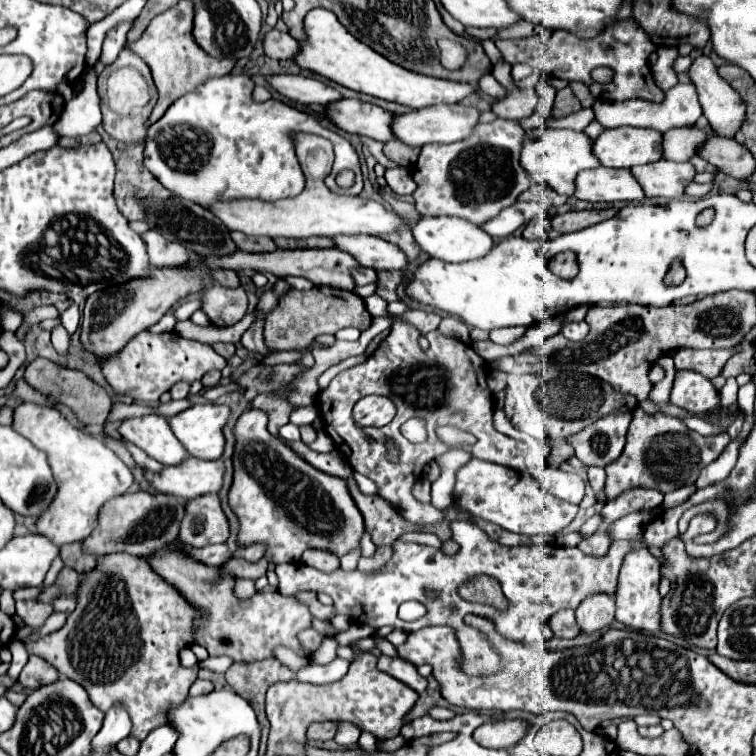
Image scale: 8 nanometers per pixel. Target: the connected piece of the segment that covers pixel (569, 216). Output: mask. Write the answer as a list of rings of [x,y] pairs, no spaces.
[[[583,210],[583,212],[565,212],[559,214],[557,218],[551,220],[553,226],[557,226],[559,234],[569,234],[569,232],[579,232],[583,228],[589,228],[597,222],[603,222],[607,218],[615,216],[615,210]]]

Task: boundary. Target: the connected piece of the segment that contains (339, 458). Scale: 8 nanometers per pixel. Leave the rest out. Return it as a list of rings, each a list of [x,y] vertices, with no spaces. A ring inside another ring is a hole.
[[[282,439],[284,442],[286,442],[305,462],[309,462],[313,468],[317,468],[317,470],[321,470],[321,472],[325,472],[325,474],[331,474],[331,476],[339,476],[339,478],[351,478],[351,474],[353,474],[353,468],[349,466],[349,462],[347,462],[347,458],[343,456],[343,454],[339,454],[337,450],[333,450],[333,452],[329,452],[329,454],[319,454],[319,452],[315,452],[315,450],[311,450],[309,446],[305,446],[301,440],[299,442],[288,442],[284,439]]]

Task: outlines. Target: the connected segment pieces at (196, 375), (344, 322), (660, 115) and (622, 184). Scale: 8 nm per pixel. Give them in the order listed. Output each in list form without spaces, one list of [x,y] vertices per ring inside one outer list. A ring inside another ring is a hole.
[[[145,330],[131,338],[115,358],[101,362],[101,370],[115,392],[127,394],[135,402],[159,402],[161,394],[167,392],[175,382],[201,380],[209,370],[223,370],[225,364],[225,358],[219,356],[209,344],[181,338],[175,332],[153,334]]]
[[[313,286],[311,290],[289,290],[279,298],[277,306],[263,318],[265,342],[271,350],[299,350],[307,348],[319,334],[335,334],[341,328],[353,326],[367,330],[373,318],[365,308],[365,302],[355,292],[331,288],[331,286]]]
[[[677,84],[673,88],[669,88],[665,92],[663,102],[647,102],[647,100],[625,100],[625,102],[603,102],[603,100],[595,100],[593,104],[593,112],[595,112],[595,120],[603,126],[603,128],[617,128],[617,126],[645,126],[645,128],[655,128],[659,132],[671,130],[671,128],[683,128],[683,126],[691,126],[697,122],[697,118],[703,114],[699,98],[697,98],[697,90],[695,86],[689,84]]]
[[[605,166],[585,170],[577,176],[575,186],[575,198],[587,202],[641,202],[645,198],[641,184],[633,178],[633,172],[629,170]]]

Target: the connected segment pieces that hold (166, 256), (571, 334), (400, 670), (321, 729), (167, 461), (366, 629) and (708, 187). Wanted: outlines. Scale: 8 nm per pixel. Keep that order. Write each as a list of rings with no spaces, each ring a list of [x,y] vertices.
[[[157,230],[145,232],[143,240],[147,244],[149,260],[155,268],[177,268],[179,270],[179,268],[189,266],[187,250],[181,244],[169,242],[167,238],[163,238]]]
[[[571,322],[561,330],[561,334],[573,342],[579,342],[589,334],[589,326],[587,326],[587,322]]]
[[[379,656],[379,670],[383,670],[383,672],[387,672],[387,674],[391,674],[393,678],[397,678],[397,680],[401,680],[403,684],[407,684],[409,688],[413,688],[415,692],[425,692],[425,688],[427,688],[427,678],[423,678],[419,672],[417,672],[417,668],[411,664],[411,662],[407,662],[407,660],[403,660],[403,658],[389,658],[389,656]]]
[[[321,722],[309,726],[309,740],[333,740],[337,734],[337,722]]]
[[[141,416],[129,418],[119,426],[123,438],[145,450],[151,458],[165,466],[177,466],[187,458],[185,446],[175,438],[165,416]]]
[[[354,622],[348,630],[337,636],[337,640],[341,642],[341,646],[345,646],[345,644],[351,644],[353,640],[369,638],[369,636],[373,636],[373,634],[375,634],[375,631],[376,629],[369,625]]]
[[[691,182],[685,190],[687,196],[693,196],[693,198],[701,198],[701,196],[707,196],[709,192],[713,190],[713,184],[697,184],[697,182]]]

